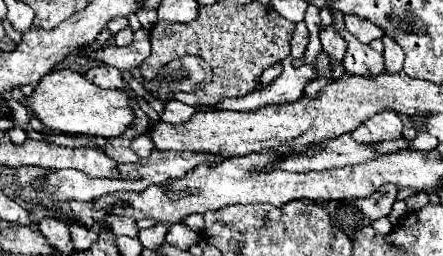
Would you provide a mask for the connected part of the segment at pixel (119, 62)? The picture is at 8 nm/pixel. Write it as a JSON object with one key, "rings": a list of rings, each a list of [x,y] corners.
{"rings":[[[136,31],[134,41],[128,47],[118,47],[118,45],[104,45],[104,49],[96,49],[92,55],[80,55],[76,57],[78,67],[86,67],[92,59],[106,63],[110,67],[116,67],[120,71],[140,67],[142,61],[150,55],[150,33],[148,31]]]}

